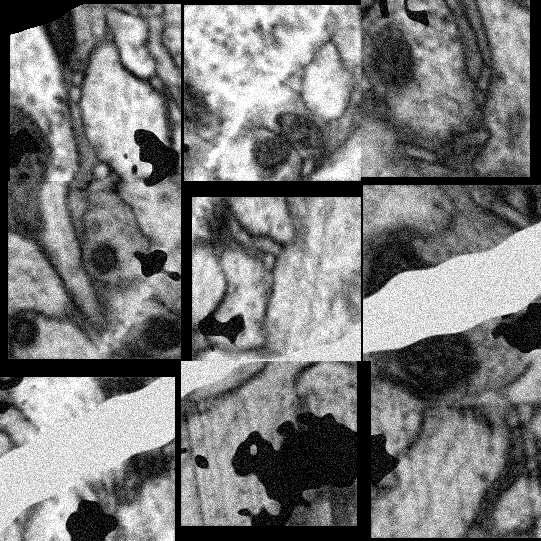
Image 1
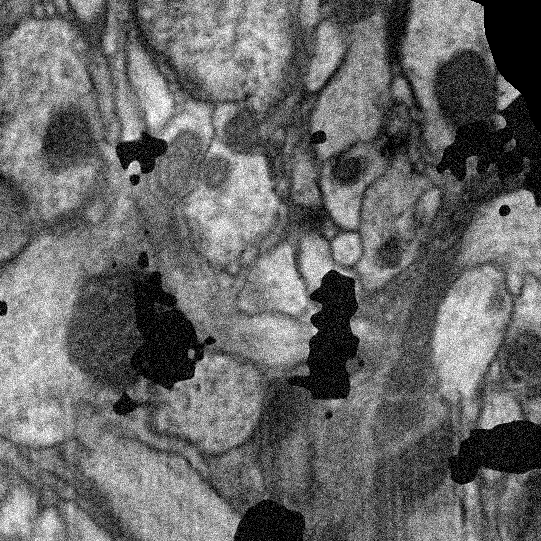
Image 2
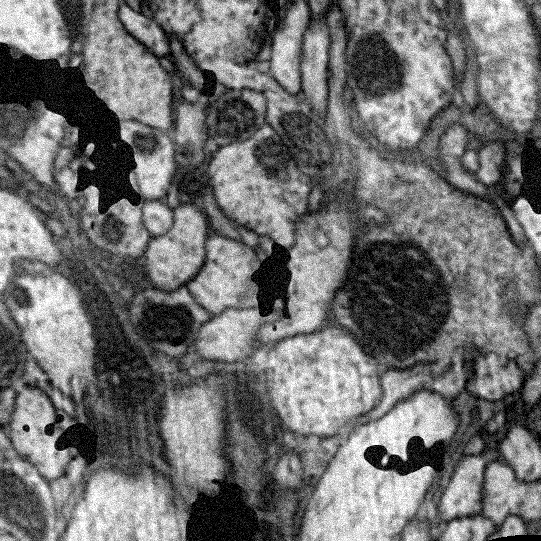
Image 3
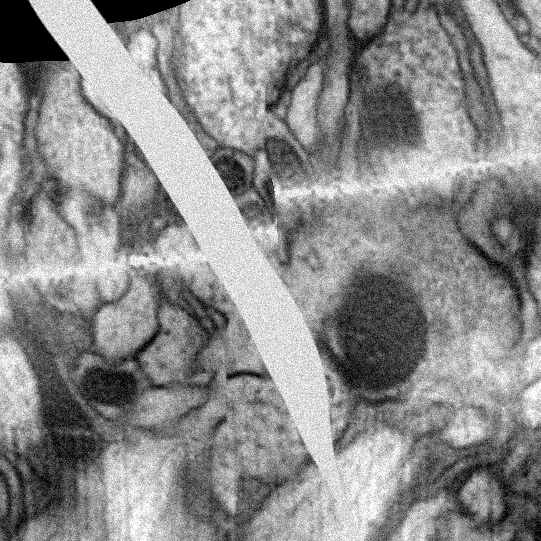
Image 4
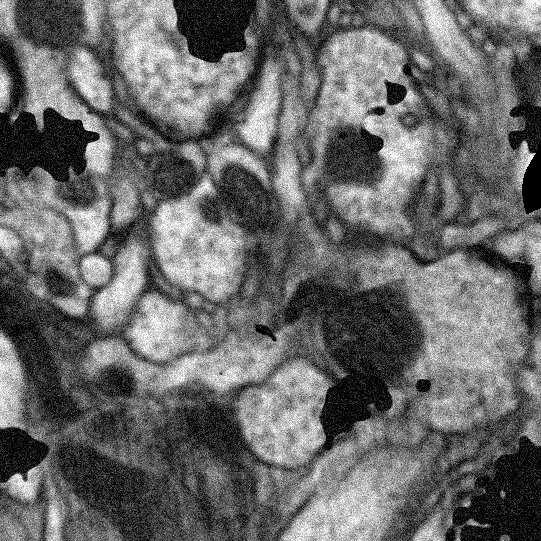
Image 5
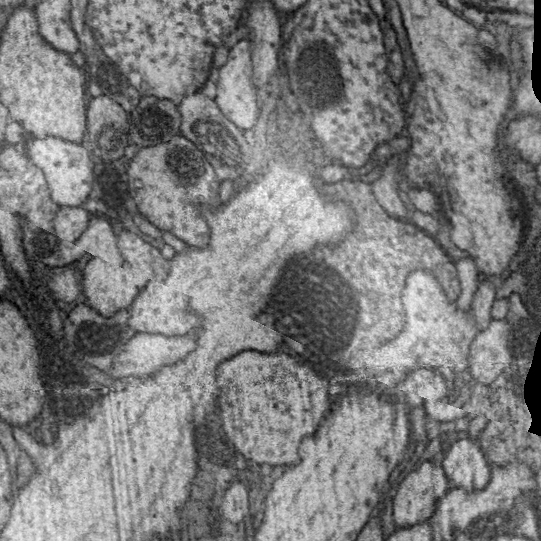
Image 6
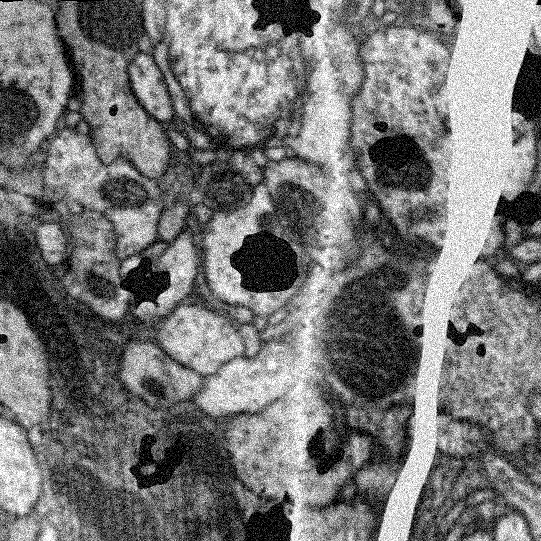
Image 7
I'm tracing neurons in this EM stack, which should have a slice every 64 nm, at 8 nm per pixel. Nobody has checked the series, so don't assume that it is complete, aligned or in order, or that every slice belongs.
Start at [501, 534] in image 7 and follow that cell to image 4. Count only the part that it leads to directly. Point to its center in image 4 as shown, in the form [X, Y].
[483, 497]

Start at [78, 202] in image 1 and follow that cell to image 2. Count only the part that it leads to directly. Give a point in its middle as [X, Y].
[426, 207]

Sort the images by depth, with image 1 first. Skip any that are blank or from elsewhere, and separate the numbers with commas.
1, 6, 4, 3, 2, 5, 7

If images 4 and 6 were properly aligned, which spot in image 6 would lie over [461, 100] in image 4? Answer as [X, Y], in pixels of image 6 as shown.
[385, 64]

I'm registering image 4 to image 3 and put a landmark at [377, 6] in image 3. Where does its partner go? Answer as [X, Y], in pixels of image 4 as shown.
[402, 69]

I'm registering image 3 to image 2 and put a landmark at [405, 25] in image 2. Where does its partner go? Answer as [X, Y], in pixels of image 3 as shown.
[62, 8]

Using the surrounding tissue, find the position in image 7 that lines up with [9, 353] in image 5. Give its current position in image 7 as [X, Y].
[36, 349]

